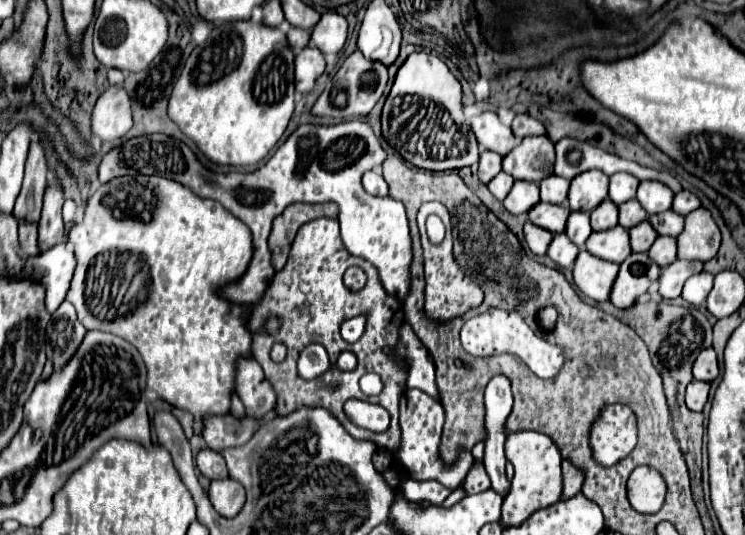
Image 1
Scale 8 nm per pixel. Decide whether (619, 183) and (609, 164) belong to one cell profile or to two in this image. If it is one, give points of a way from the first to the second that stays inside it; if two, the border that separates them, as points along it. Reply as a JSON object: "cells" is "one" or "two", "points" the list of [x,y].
{"cells":"two","points":[[609,176],[614,175],[615,173],[625,172],[629,175],[633,175],[633,177],[637,177],[637,179],[639,179],[640,182]]}

